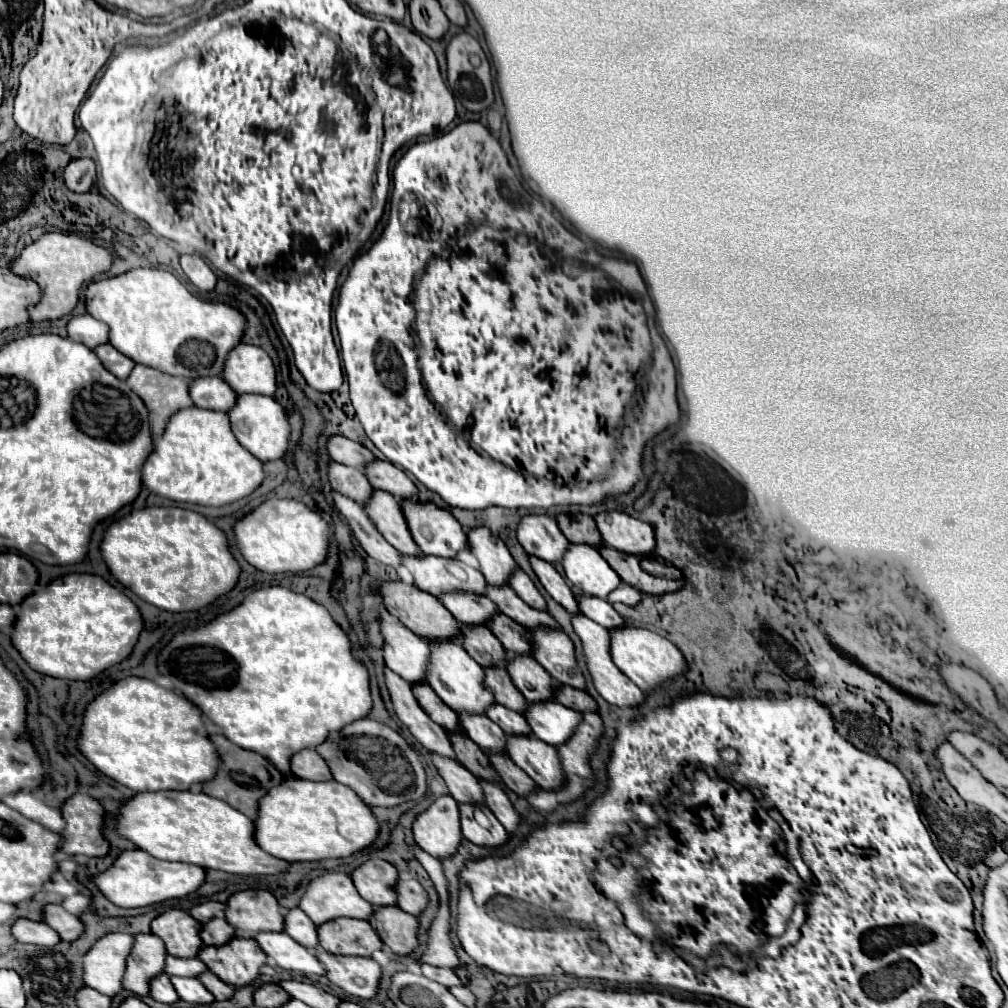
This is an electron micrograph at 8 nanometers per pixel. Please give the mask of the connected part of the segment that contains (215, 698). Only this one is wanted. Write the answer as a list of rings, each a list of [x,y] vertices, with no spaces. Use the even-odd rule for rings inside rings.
[[[270,585],[270,587],[262,587],[254,593],[250,593],[238,607],[230,609],[228,613],[218,615],[216,619],[208,621],[206,625],[200,627],[186,627],[180,629],[156,655],[156,663],[158,663],[158,671],[192,703],[198,705],[202,715],[206,719],[210,719],[216,727],[222,729],[222,735],[232,741],[238,747],[256,751],[260,755],[264,755],[266,759],[270,759],[274,763],[274,767],[282,773],[282,775],[290,775],[290,757],[300,751],[300,749],[314,749],[316,745],[320,745],[326,735],[330,731],[340,731],[344,725],[362,719],[368,715],[372,701],[370,701],[370,691],[368,691],[368,673],[364,669],[364,665],[360,665],[360,661],[354,659],[354,655],[350,653],[350,641],[344,635],[344,631],[334,623],[334,619],[328,615],[328,611],[314,603],[312,599],[308,599],[306,595],[294,593],[286,587],[278,587],[278,585]]]

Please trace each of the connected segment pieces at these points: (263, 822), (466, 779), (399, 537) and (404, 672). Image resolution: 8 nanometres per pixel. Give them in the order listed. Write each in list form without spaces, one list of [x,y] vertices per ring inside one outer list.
[[[286,777],[280,785],[272,787],[258,803],[258,813],[254,819],[254,841],[266,851],[268,855],[274,855],[278,859],[284,859],[288,863],[292,861],[316,861],[316,859],[328,859],[328,857],[346,857],[356,851],[362,851],[364,847],[372,845],[378,833],[378,821],[370,813],[370,807],[358,799],[358,795],[348,789],[346,785],[340,785],[336,781],[302,781],[294,777]]]
[[[430,751],[430,759],[432,759],[438,775],[444,779],[448,793],[458,803],[484,803],[478,781],[456,759],[444,759],[442,755],[438,755],[434,751]]]
[[[376,489],[374,499],[370,499],[370,503],[362,503],[362,507],[364,507],[366,515],[370,515],[370,519],[374,519],[374,525],[378,527],[380,535],[394,549],[398,549],[406,555],[420,555],[420,549],[408,531],[400,503],[394,495]]]
[[[380,619],[380,633],[384,639],[382,655],[386,667],[408,683],[426,681],[424,671],[428,663],[428,645],[424,639],[392,619]]]

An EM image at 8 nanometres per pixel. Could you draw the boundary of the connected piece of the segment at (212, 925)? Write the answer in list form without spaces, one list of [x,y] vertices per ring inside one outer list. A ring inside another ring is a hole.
[[[210,919],[202,925],[202,931],[198,933],[202,935],[202,941],[206,945],[224,945],[230,941],[230,937],[234,935],[234,927],[226,923],[226,919]]]

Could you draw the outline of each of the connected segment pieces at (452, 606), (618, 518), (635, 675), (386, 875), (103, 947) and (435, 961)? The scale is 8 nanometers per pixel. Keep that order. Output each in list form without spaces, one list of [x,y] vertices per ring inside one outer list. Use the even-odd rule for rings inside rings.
[[[468,591],[442,595],[442,603],[462,625],[486,625],[486,621],[498,613],[498,607],[490,599],[484,595],[470,595]]]
[[[606,511],[594,517],[604,545],[622,553],[650,555],[654,549],[654,531],[648,523],[638,521],[622,511]]]
[[[622,625],[616,629],[608,629],[610,635],[610,655],[614,665],[630,679],[634,681],[642,691],[654,691],[656,685],[660,685],[662,681],[670,679],[672,675],[678,675],[682,671],[686,671],[686,661],[682,657],[682,653],[664,637],[660,637],[658,633],[644,629],[644,627],[636,627],[636,625]]]
[[[370,857],[352,871],[352,881],[362,899],[372,905],[396,905],[396,869],[378,857]]]
[[[106,933],[100,939],[92,943],[92,947],[86,951],[82,957],[82,969],[84,969],[84,985],[92,987],[96,991],[102,991],[102,995],[116,995],[122,991],[122,975],[124,975],[124,965],[126,957],[132,949],[132,935],[128,933]]]
[[[448,909],[436,911],[430,929],[428,929],[428,941],[426,941],[426,951],[420,957],[420,963],[428,963],[434,967],[456,967],[458,959],[454,953],[454,947],[450,945],[450,923],[452,917]]]

